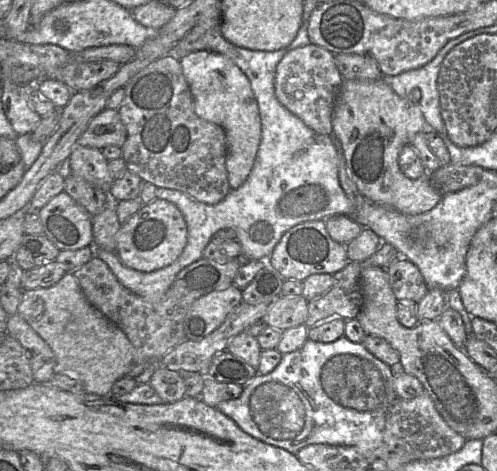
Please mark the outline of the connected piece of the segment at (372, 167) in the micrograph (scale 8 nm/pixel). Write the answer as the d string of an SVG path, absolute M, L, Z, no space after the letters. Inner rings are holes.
M382 77L374 81L344 79L335 99L332 113L333 134L341 142L347 171L363 197L374 204L382 205L407 215L417 215L434 208L442 194L430 183L427 175L410 179L400 170L398 157L405 145L410 145L414 136L429 126L418 105L401 98Z

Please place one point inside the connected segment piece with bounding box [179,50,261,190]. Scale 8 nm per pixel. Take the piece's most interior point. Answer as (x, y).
(222, 94)

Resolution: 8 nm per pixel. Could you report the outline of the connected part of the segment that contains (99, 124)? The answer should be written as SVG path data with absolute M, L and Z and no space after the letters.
M105 108L90 121L77 144L97 149L111 145L121 148L126 137L126 128L118 110Z

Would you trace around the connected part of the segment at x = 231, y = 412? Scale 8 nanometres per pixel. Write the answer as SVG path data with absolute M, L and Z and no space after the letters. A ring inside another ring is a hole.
M345 336L330 343L317 342L308 338L301 348L283 354L281 361L274 370L268 374L257 373L251 381L243 386L243 392L237 399L223 401L216 407L219 411L233 419L247 434L266 444L283 448L293 454L297 454L300 449L310 444L342 445L374 450L381 445L389 407L398 398L394 389L394 371L395 368L376 358L362 343L352 342Z

